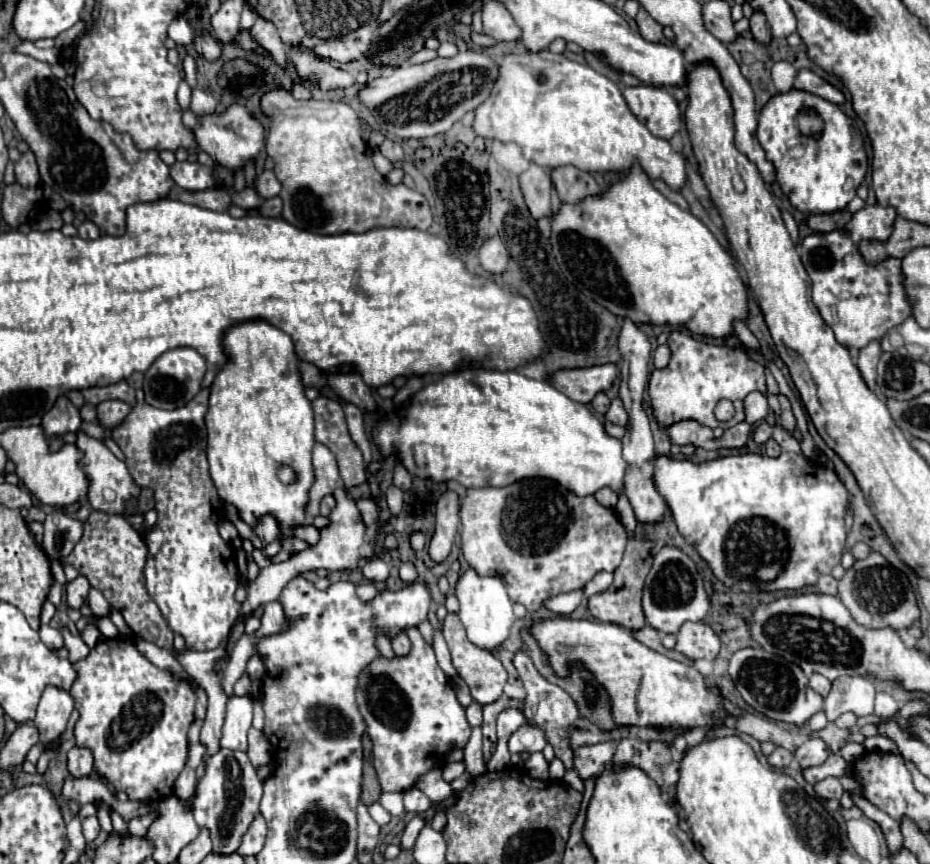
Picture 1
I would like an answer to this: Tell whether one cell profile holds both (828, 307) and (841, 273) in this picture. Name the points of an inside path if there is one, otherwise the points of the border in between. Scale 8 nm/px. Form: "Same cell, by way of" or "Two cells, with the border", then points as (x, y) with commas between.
Same cell, by way of (826, 309), (818, 295), (824, 284)

